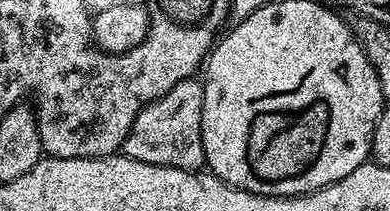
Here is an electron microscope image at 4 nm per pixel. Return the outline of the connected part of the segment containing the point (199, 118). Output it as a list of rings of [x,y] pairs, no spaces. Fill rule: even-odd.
[[[194,77],[179,81],[175,89],[163,93],[155,101],[151,101],[135,117],[135,125],[131,125],[131,133],[127,133],[123,154],[135,161],[147,161],[147,165],[163,165],[171,169],[184,171],[199,171],[205,167],[203,153],[203,93],[205,92],[202,80]]]

